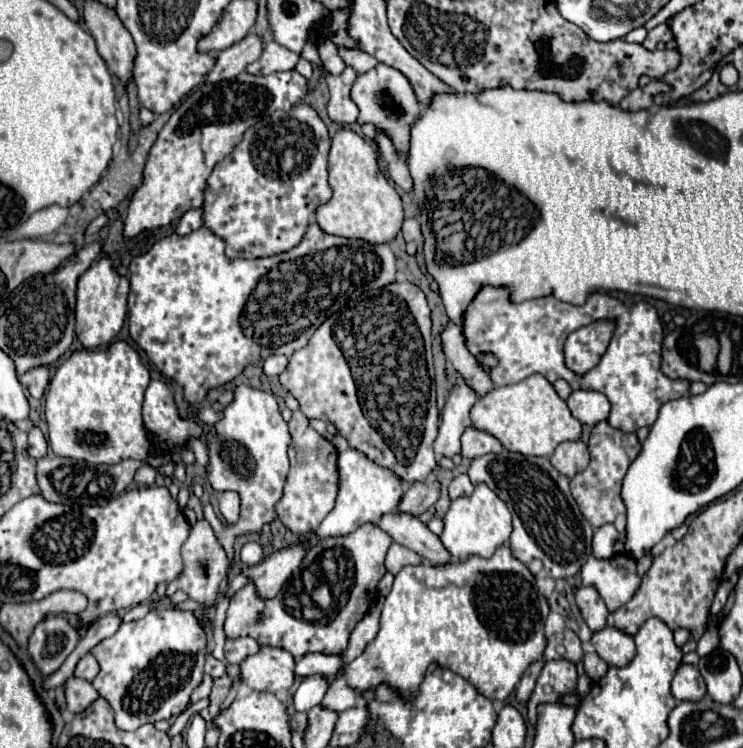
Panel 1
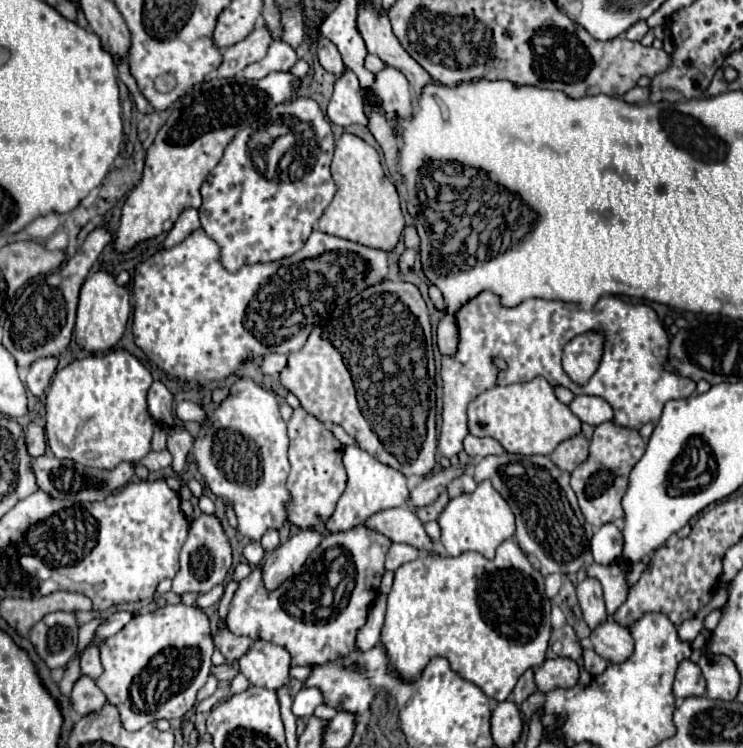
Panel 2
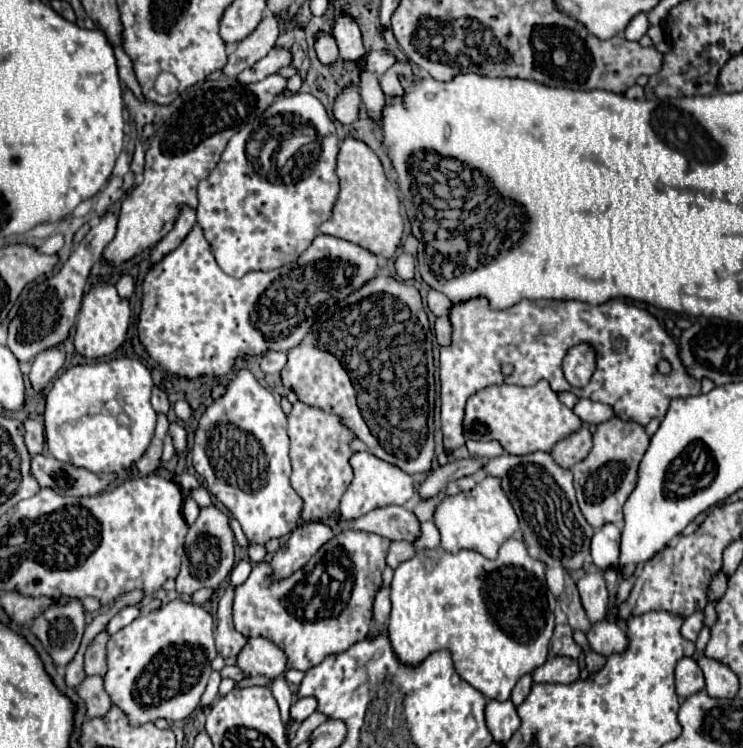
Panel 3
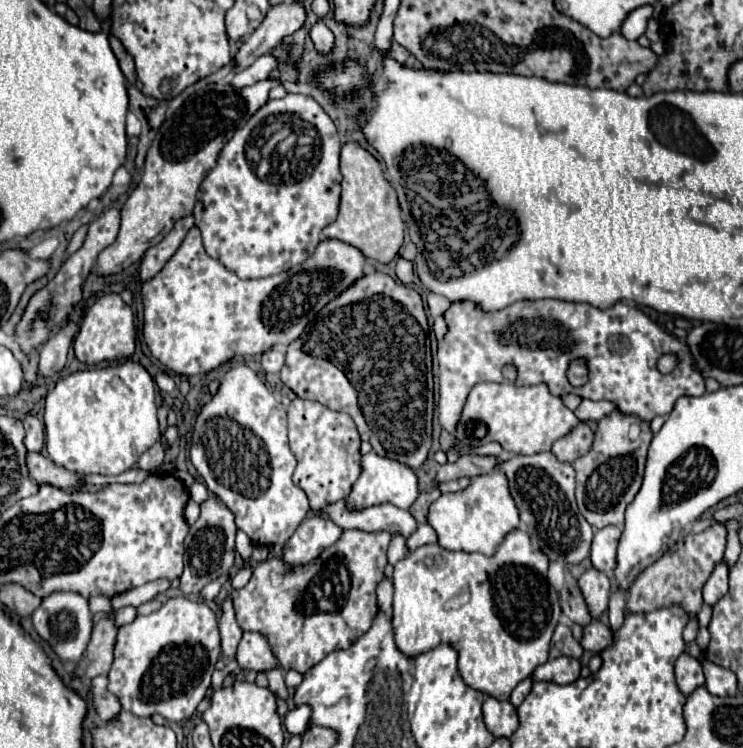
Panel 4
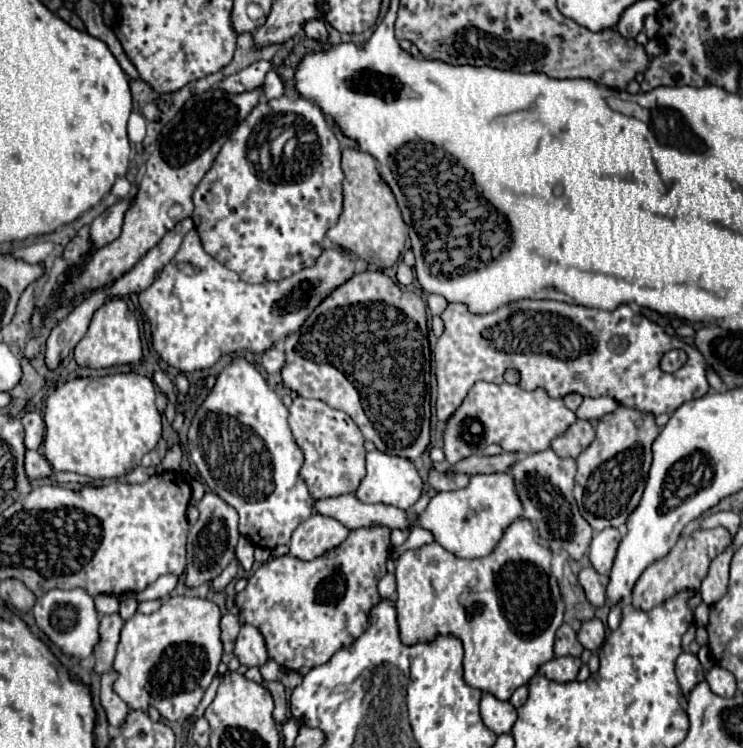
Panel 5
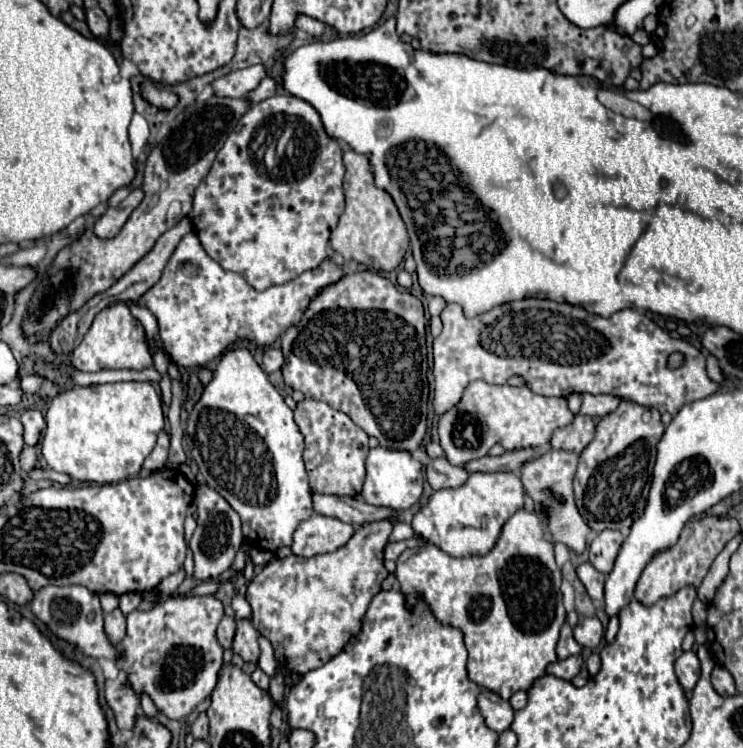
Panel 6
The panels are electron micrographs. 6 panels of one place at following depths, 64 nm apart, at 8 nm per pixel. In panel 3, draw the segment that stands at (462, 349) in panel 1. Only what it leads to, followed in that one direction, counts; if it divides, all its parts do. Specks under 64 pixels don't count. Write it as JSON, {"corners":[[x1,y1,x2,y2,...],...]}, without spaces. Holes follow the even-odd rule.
{"corners":[[440,316,438,320,436,320,436,326,434,326,434,330,436,330,436,340,438,340,438,344,440,346,450,346,450,336,452,336,452,324,450,324,450,318,448,316]]}

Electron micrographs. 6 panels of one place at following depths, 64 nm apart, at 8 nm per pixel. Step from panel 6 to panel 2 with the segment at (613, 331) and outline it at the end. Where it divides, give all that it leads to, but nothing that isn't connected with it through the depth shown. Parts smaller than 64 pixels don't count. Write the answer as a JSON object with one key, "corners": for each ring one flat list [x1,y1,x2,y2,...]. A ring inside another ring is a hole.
{"corners":[[484,290,456,312,456,322,460,330,458,352,442,360,440,372,444,380,444,412,438,452,446,458,462,452,462,440,468,434,468,404,480,392,500,384,500,378,506,378,506,374,508,384,544,376,552,386,566,386,574,394,602,396,614,408,612,422,632,430,640,430,648,422,656,424,668,400,688,398,696,390,692,380,664,370,664,362,668,360,668,336,648,304,632,306,624,304,618,296,602,296,600,308,584,310,572,302,530,298,514,308,506,308,500,304,500,296],[586,330,602,330,606,342,598,370,588,384,578,386,562,370,562,348,568,340],[492,358,506,360,506,372,496,370]]}

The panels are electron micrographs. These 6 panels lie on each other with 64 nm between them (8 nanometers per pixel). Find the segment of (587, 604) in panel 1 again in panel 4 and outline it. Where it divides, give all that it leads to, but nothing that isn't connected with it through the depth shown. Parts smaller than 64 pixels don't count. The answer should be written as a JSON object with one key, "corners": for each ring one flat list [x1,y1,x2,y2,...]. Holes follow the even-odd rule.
{"corners":[[590,568,584,572,578,580,578,586,582,590,582,596,588,604,588,610,592,618,600,618,602,612,608,608,608,596,610,596,610,580,604,572]]}

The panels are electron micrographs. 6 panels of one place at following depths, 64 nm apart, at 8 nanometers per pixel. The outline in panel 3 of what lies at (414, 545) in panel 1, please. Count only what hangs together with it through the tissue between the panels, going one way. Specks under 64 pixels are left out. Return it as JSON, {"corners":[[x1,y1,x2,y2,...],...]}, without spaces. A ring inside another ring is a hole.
{"corners":[[386,506,376,508,368,514,364,514,358,520,350,522,338,522,340,528,352,528,352,530,364,530,374,532,380,536,386,536,390,540,408,540,414,542,420,536,420,522,414,516,414,512,402,508,402,506]]}

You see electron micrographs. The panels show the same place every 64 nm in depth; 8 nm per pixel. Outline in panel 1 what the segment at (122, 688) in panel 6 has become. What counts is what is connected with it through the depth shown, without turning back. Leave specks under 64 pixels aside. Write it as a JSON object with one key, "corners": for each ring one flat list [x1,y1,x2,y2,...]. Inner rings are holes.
{"corners":[[74,676,66,680,64,694,66,694,66,708,74,714,82,712,84,708,88,708,88,704,92,704,92,700,98,698,98,692,92,688,88,680,74,678]]}

